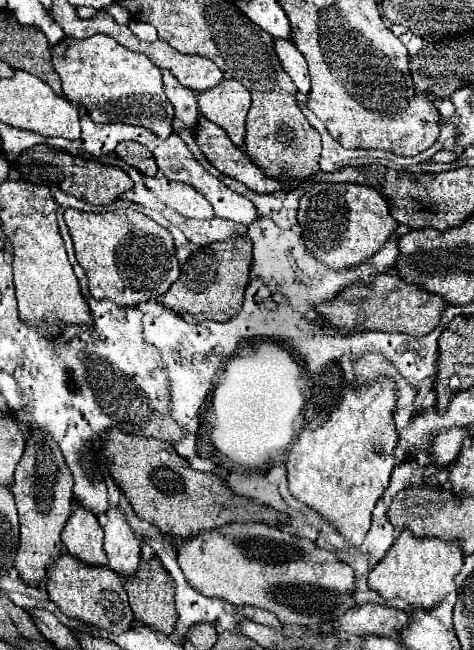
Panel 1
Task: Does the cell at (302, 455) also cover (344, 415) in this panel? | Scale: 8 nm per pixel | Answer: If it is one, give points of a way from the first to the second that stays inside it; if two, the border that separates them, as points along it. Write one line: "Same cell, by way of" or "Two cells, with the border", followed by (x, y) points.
Same cell, by way of (325, 445)

